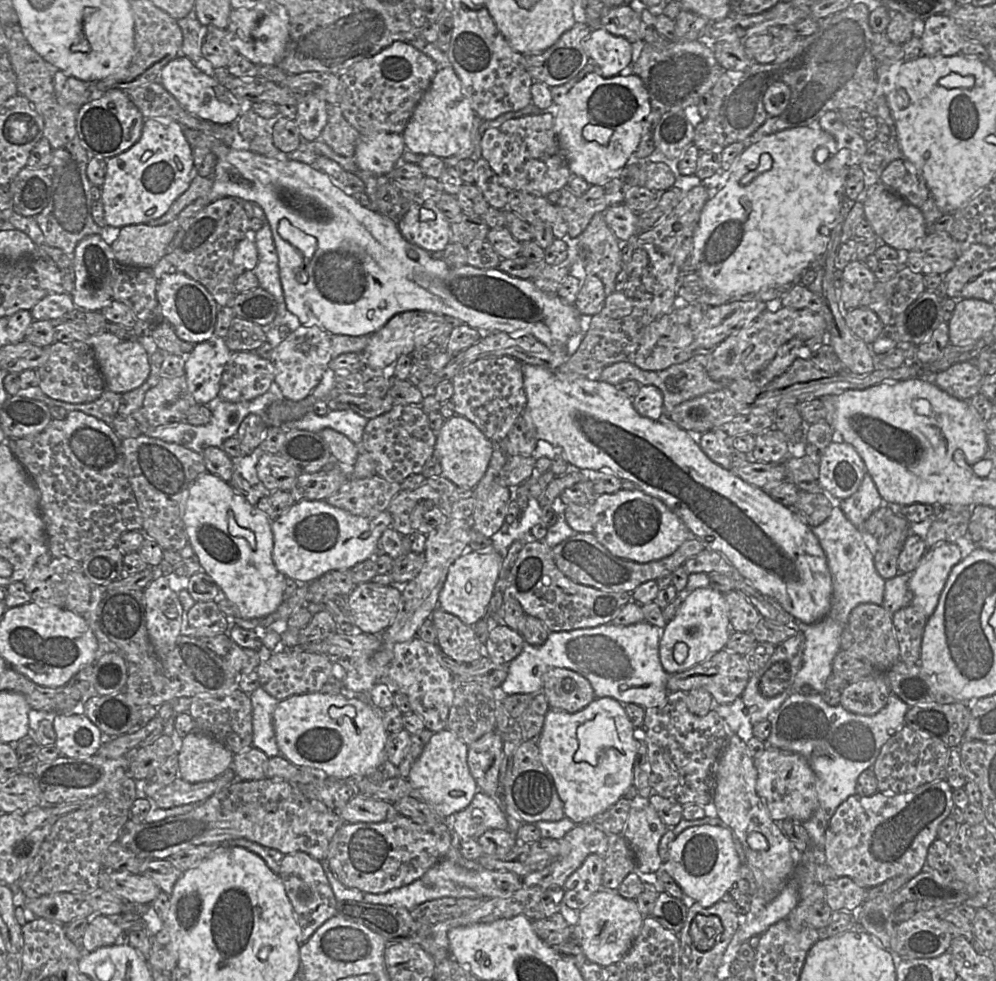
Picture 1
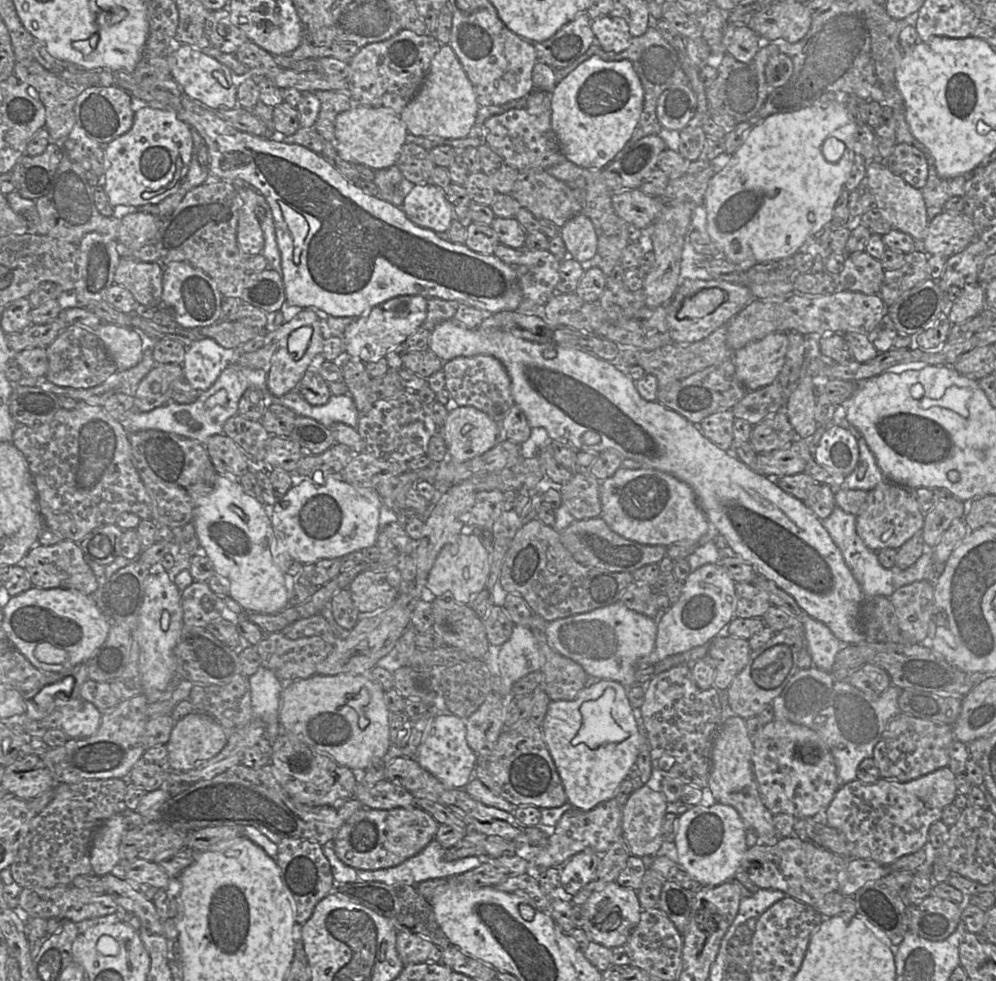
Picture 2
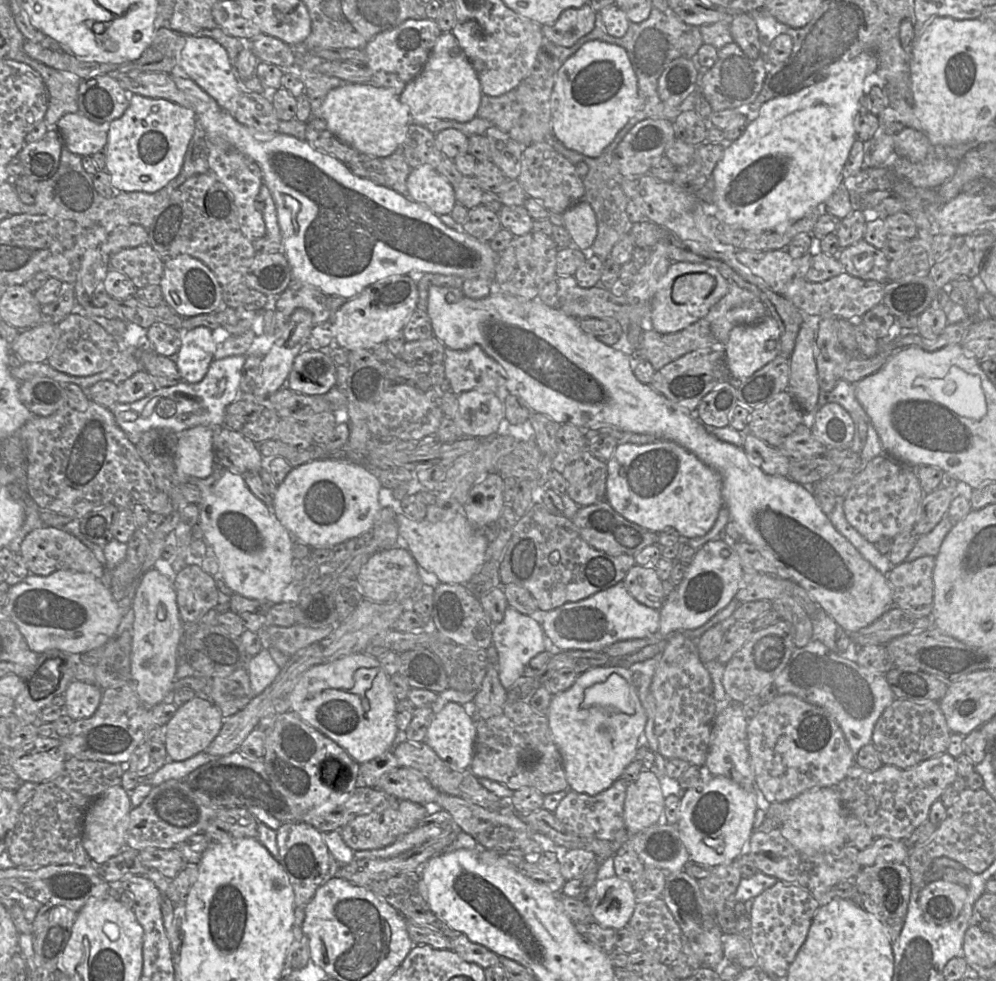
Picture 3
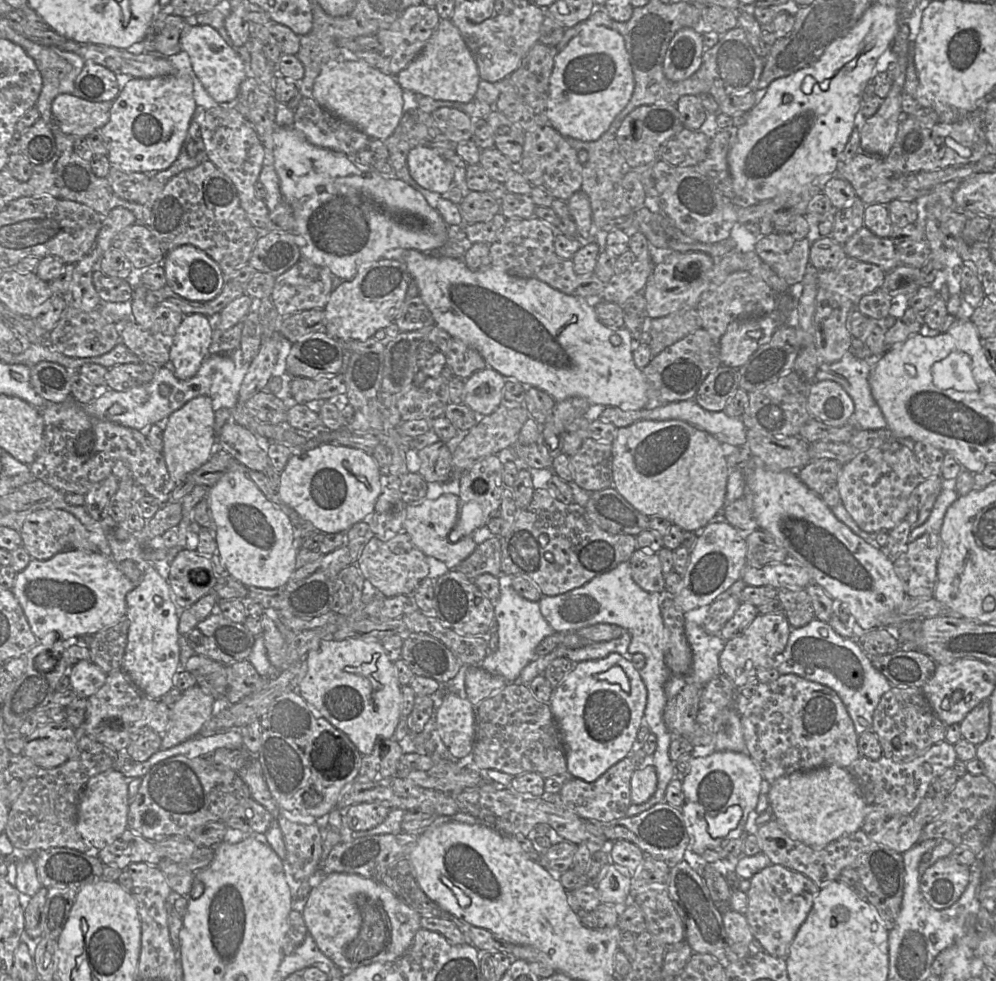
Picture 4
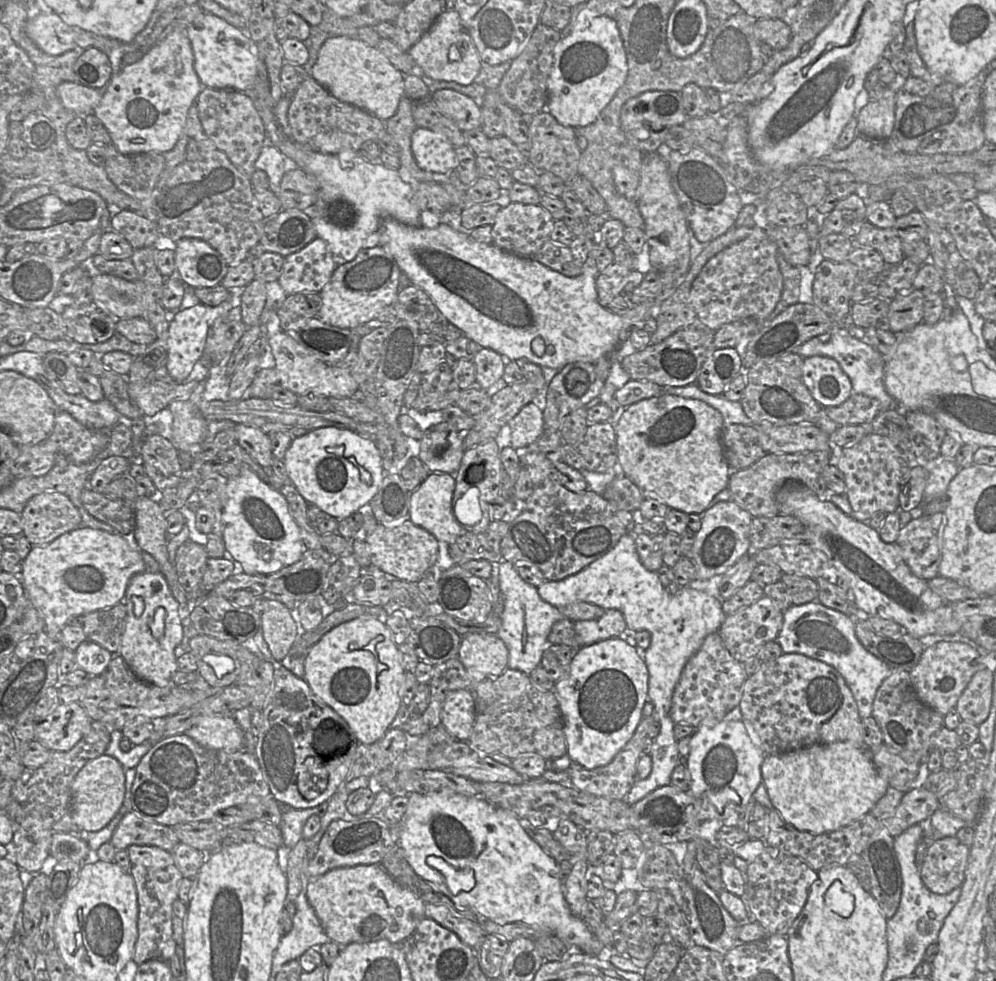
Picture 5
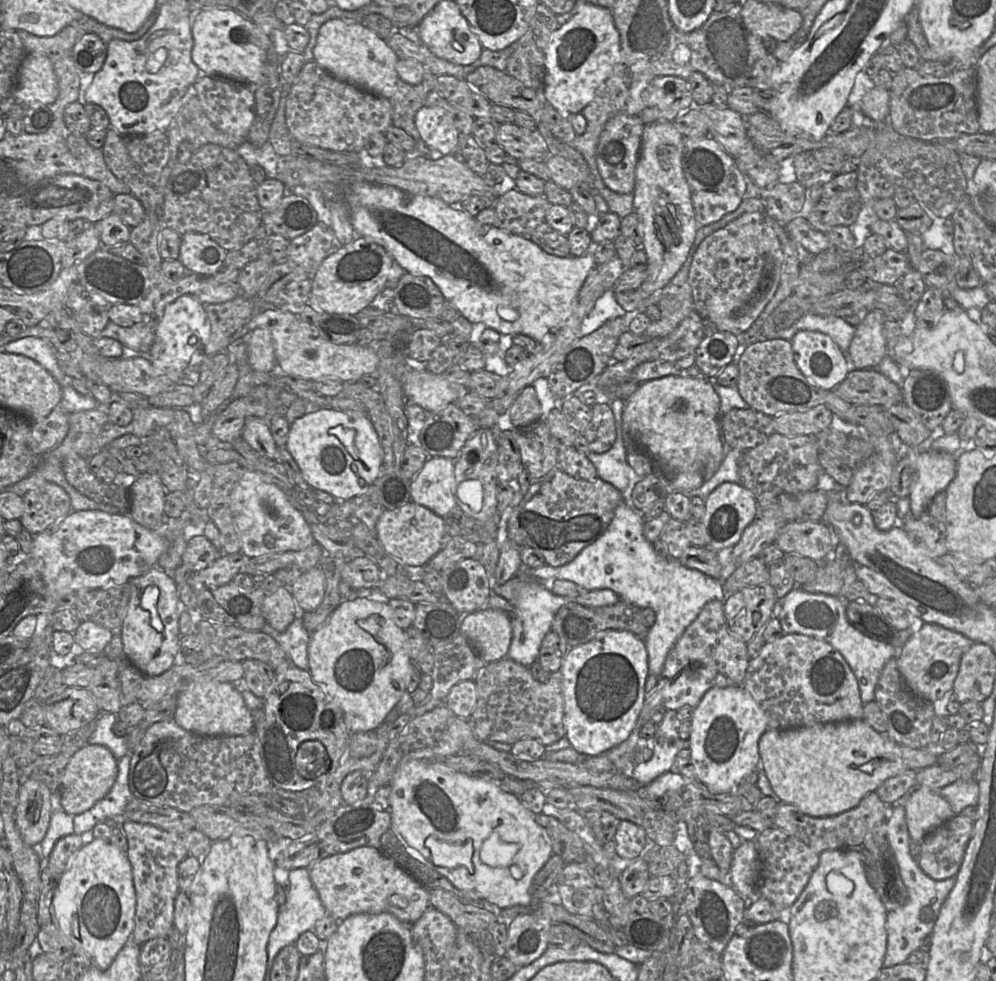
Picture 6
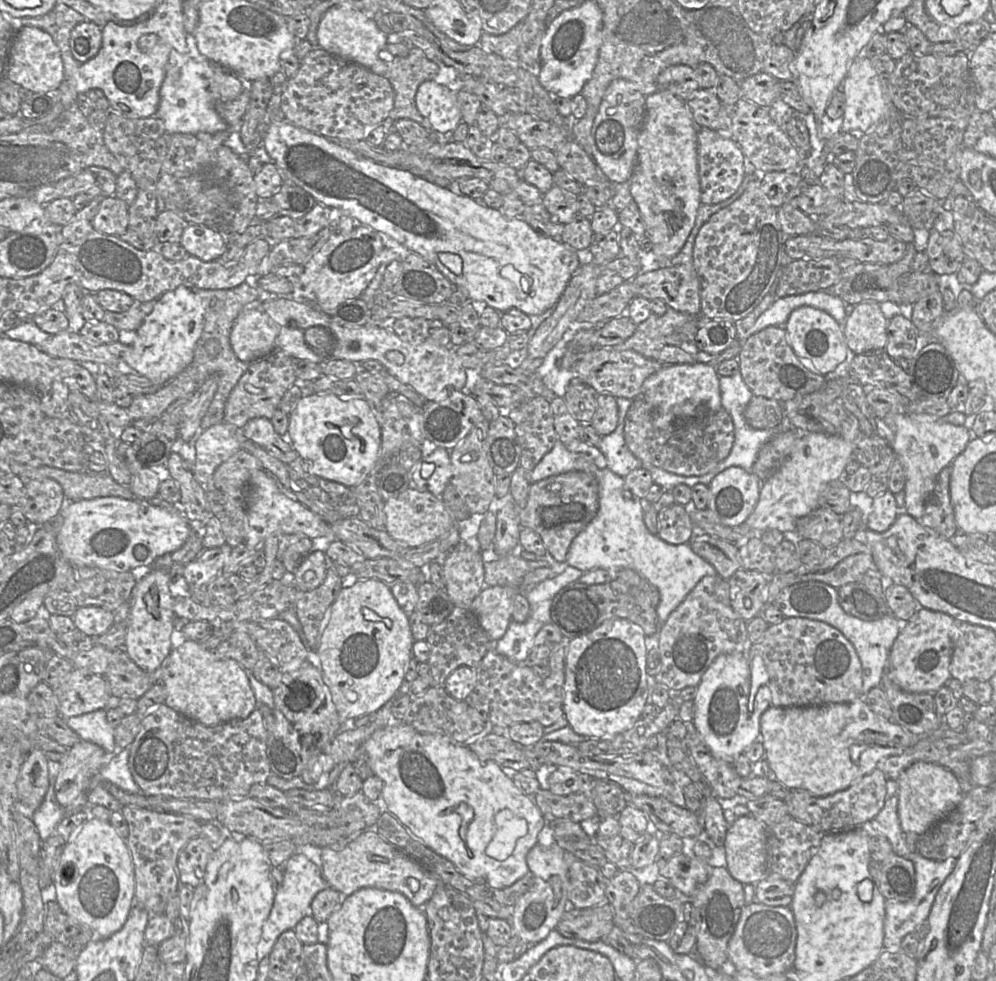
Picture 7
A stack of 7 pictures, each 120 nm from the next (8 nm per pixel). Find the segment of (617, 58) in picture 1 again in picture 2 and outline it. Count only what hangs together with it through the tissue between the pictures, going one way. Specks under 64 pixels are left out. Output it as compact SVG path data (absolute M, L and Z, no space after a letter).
M606 15L592 21L591 27L595 43L606 52L620 53L630 45L632 36L621 18Z

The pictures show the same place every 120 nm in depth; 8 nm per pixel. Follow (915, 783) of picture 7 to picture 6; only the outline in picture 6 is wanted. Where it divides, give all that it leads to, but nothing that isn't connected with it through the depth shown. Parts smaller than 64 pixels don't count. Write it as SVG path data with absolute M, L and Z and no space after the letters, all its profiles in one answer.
M916 785L904 800L906 823L911 839L923 840L927 834L954 816L949 803L929 787Z

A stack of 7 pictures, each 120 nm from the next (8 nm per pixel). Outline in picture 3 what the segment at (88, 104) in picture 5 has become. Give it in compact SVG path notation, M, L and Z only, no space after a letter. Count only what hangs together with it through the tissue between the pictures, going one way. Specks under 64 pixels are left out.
M79 112L63 115L57 123L57 131L71 152L91 156L105 148L109 124L97 124Z

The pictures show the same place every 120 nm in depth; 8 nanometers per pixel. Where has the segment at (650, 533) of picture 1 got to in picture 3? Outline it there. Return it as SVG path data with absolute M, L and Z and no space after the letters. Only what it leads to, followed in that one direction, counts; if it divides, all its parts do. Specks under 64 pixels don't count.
M655 439L645 444L618 443L607 466L606 500L625 519L657 534L673 528L689 539L702 537L713 527L723 505L719 474L676 442Z

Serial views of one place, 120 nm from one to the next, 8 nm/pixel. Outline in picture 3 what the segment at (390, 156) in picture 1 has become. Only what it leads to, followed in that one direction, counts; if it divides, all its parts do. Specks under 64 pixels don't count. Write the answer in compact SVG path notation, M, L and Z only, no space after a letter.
M346 83L331 90L321 106L321 118L328 129L342 142L360 153L384 159L402 144L411 117L400 95L388 88L371 84Z

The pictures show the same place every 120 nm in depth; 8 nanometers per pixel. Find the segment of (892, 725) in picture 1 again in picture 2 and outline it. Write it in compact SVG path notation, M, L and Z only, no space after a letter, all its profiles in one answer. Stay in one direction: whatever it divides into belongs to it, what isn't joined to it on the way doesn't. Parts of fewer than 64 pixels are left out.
M815 666L799 669L781 694L773 700L774 720L791 722L815 731L830 750L837 767L838 786L857 779L859 764L866 758L872 758L874 747L881 738L888 722L899 712L898 696L900 689L890 685L877 696L868 696L849 681L838 681L830 672L822 671Z

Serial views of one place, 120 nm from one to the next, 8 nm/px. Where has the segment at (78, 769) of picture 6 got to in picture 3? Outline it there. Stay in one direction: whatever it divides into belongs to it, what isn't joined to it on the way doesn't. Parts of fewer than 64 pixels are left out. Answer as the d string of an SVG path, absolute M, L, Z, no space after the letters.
M121 784L106 789L87 808L83 821L82 841L94 865L108 861L126 845L131 809L130 795Z

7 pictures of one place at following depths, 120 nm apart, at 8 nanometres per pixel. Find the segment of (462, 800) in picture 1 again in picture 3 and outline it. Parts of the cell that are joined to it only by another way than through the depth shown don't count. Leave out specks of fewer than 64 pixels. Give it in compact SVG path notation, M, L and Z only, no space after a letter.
M447 703L434 714L425 742L453 770L470 769L476 745L476 722L470 709Z

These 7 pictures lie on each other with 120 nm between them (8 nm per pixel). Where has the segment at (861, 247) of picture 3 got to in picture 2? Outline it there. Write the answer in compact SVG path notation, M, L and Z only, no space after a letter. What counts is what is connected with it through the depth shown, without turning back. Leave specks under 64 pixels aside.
M866 251L848 254L839 275L839 289L860 292L867 295L878 294L884 276L881 261L874 259Z

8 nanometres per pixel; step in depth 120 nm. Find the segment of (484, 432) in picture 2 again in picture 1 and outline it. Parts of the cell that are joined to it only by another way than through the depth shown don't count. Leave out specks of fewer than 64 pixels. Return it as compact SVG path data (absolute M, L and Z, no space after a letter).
M455 414L444 421L434 448L434 455L441 463L441 476L463 489L474 490L488 469L493 441L489 440L470 420Z

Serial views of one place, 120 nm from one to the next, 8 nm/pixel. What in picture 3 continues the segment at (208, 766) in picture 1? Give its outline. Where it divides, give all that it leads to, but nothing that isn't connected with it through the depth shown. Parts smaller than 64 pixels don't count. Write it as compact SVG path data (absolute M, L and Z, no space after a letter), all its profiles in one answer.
M196 693L186 703L179 706L166 725L165 747L167 756L173 761L184 761L206 751L222 727L223 717L218 707L203 693Z

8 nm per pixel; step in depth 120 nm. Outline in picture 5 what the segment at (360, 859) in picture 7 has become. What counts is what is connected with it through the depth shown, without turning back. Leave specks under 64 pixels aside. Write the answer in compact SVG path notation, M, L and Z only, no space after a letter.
M380 864L332 869L309 881L306 896L325 934L340 948L351 943L368 943L382 939L394 945L401 945L413 934L421 919L425 917L425 903L412 891L392 879Z

